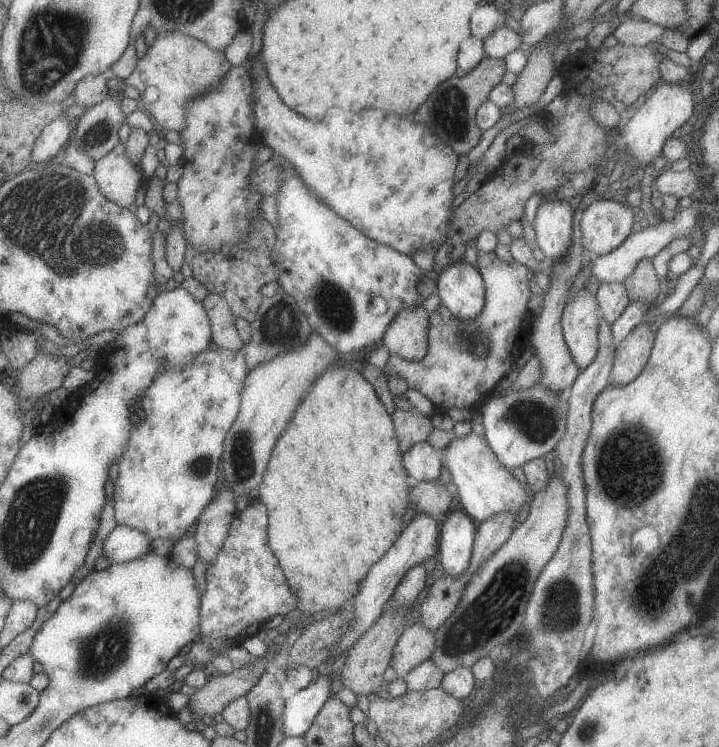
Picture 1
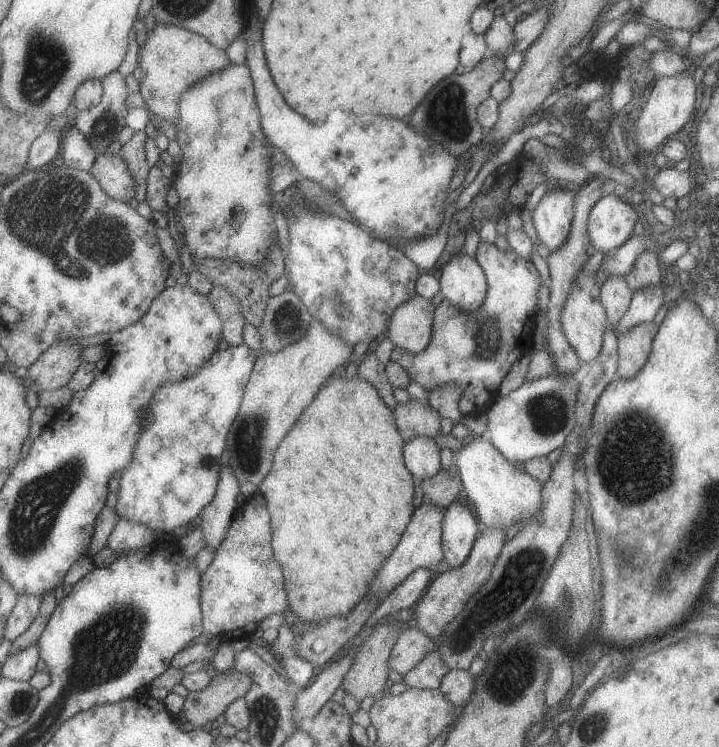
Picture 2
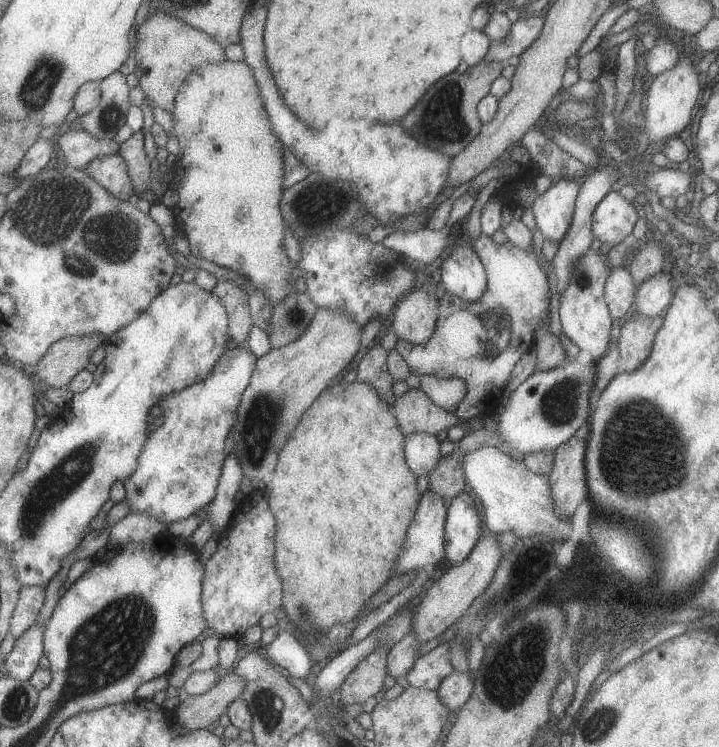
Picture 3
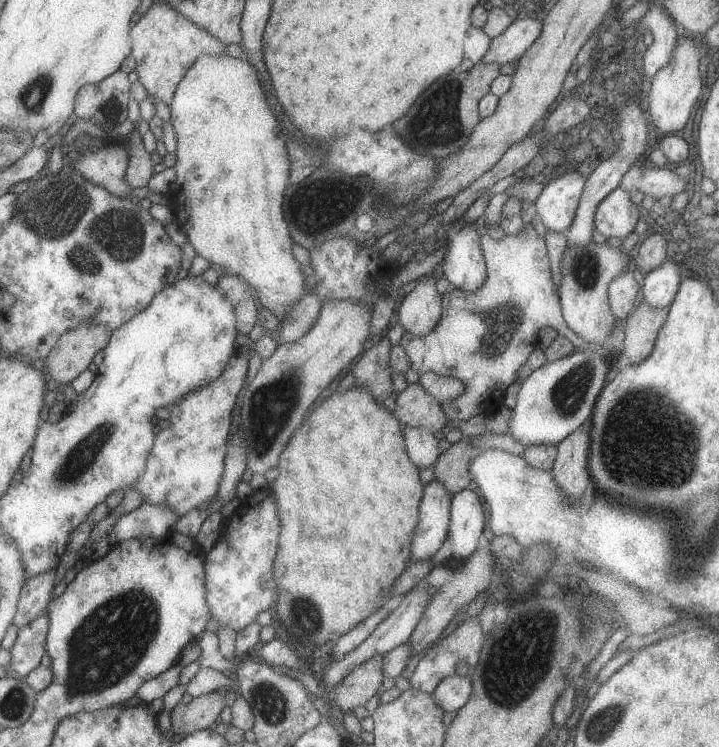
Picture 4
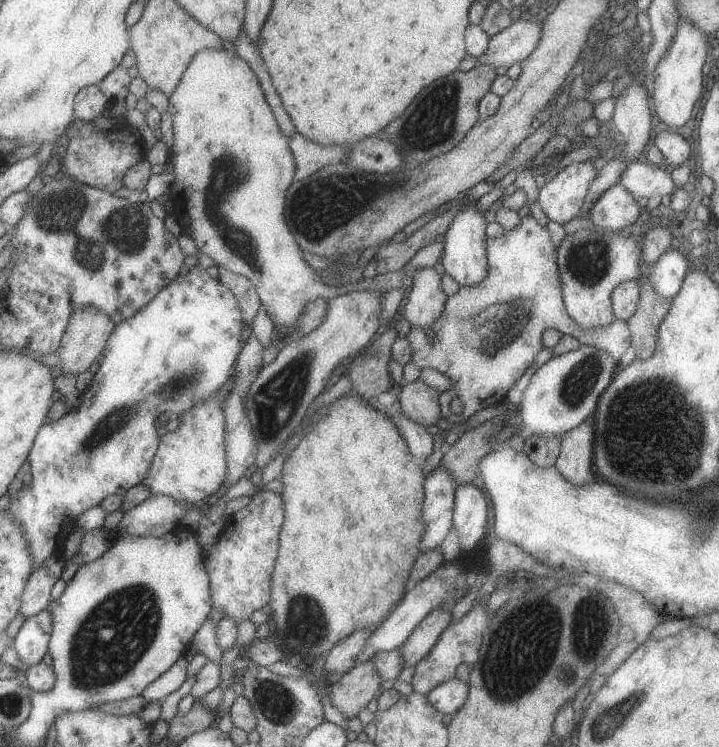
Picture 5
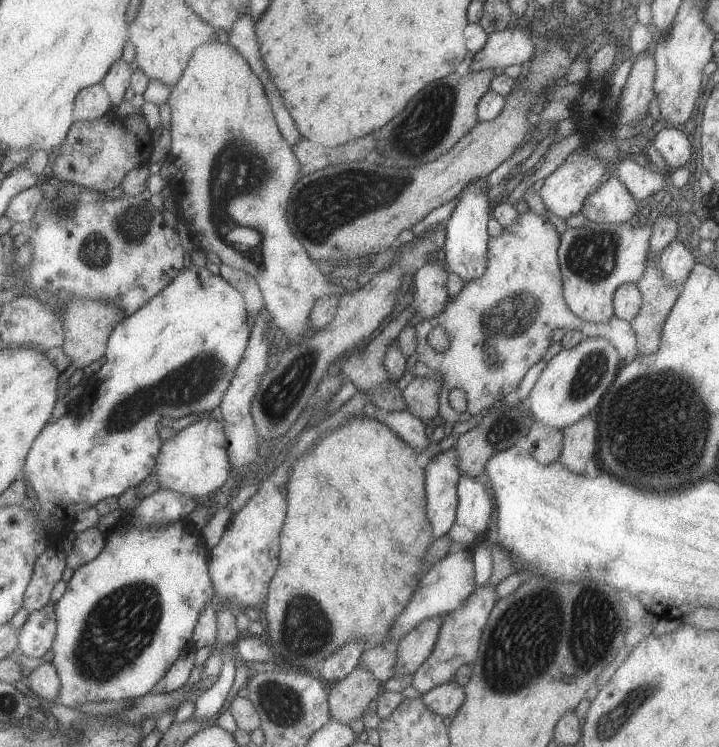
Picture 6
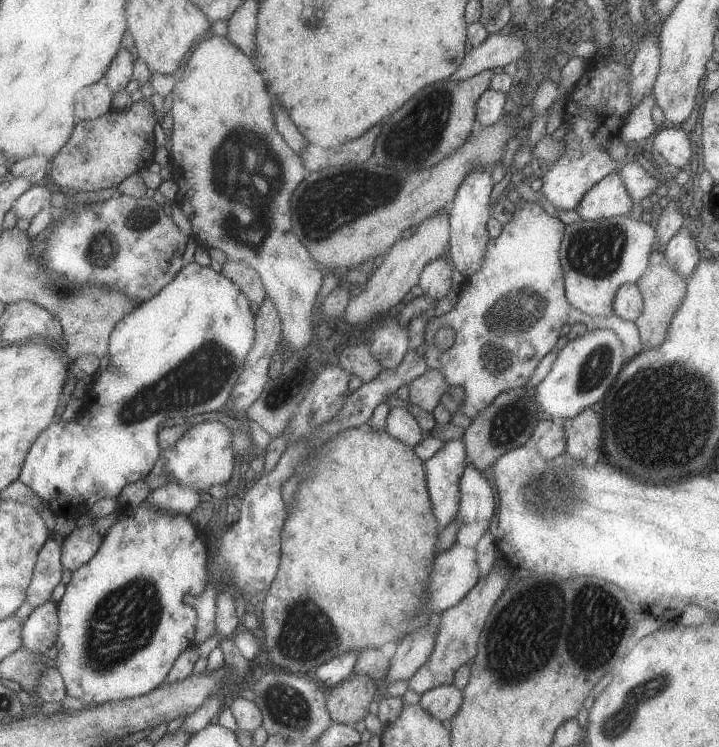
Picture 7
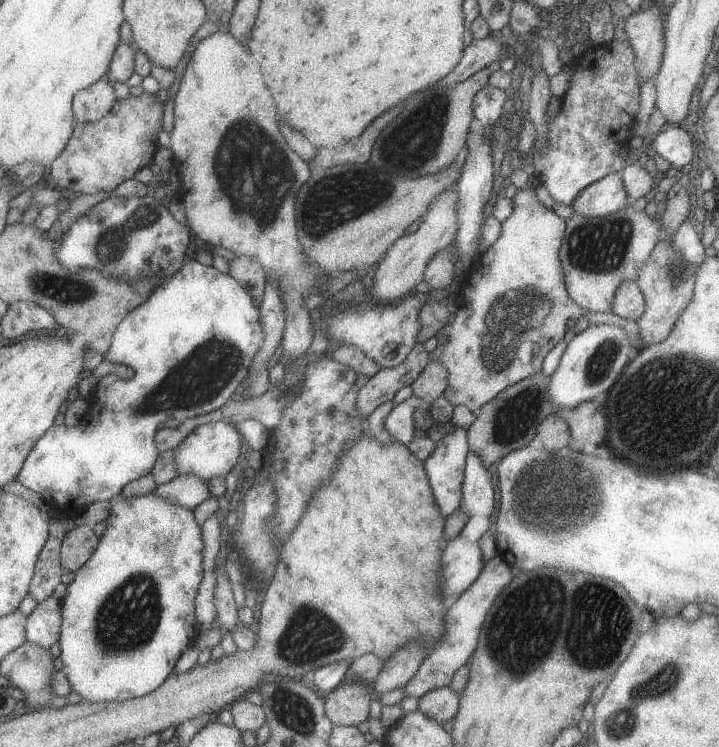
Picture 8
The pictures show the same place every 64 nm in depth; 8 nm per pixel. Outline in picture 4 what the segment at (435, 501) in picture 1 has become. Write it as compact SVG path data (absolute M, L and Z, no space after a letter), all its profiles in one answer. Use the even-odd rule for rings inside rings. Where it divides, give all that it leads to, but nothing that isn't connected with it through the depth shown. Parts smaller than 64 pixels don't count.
M466 436L452 444L448 450L441 453L434 465L434 478L444 484L444 488L454 495L460 490L473 486L470 476L470 462L483 449L473 447L473 436Z

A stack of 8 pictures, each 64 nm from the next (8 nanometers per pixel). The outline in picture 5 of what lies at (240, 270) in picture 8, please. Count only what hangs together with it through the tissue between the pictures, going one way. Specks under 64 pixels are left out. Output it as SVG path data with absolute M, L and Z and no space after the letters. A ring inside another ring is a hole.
M219 267L219 280L222 280L222 284L226 288L230 288L232 294L236 296L236 300L240 304L240 310L242 310L244 323L252 325L262 305L256 286L246 276L236 274L236 272L222 267Z

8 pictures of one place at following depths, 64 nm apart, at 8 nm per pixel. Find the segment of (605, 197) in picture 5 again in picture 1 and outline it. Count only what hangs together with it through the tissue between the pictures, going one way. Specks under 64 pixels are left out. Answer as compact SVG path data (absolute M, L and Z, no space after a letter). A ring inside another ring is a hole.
M595 201L582 214L582 246L593 256L608 254L632 234L632 226L639 219L638 211L622 202Z

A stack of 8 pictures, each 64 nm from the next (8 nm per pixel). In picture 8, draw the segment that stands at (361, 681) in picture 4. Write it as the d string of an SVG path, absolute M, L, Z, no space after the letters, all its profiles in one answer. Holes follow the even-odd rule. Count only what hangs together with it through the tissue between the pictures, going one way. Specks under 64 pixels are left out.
M365 682L342 683L325 694L326 716L333 726L360 726L368 720L373 686Z

